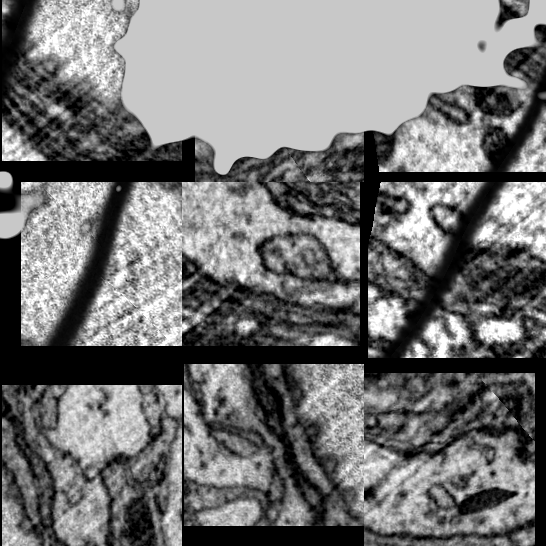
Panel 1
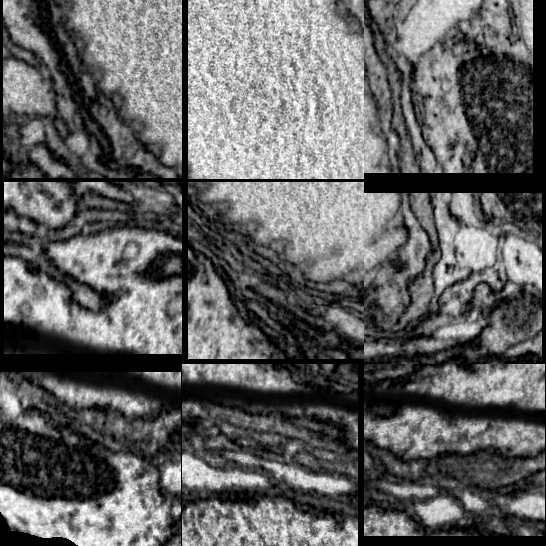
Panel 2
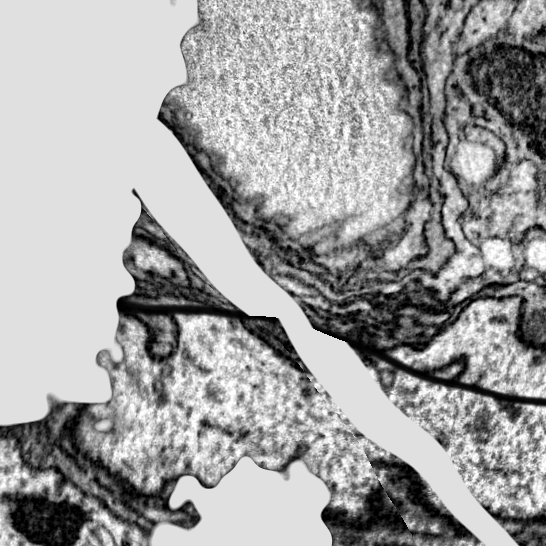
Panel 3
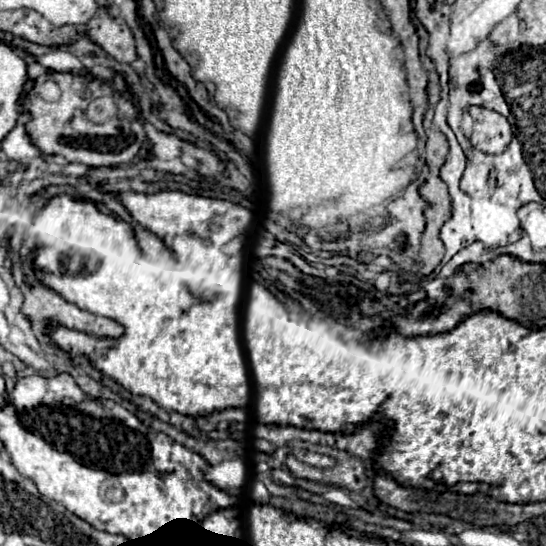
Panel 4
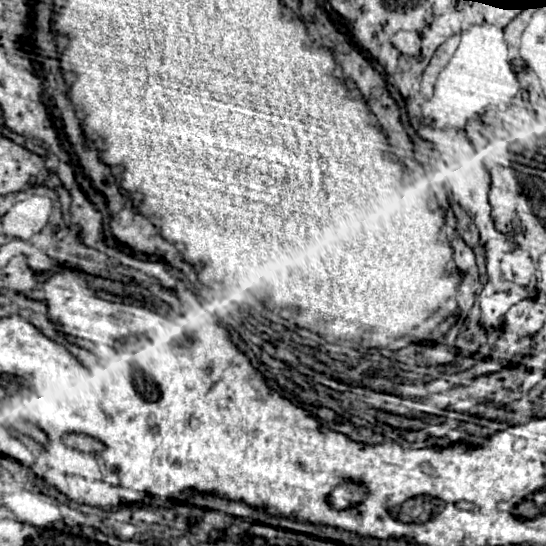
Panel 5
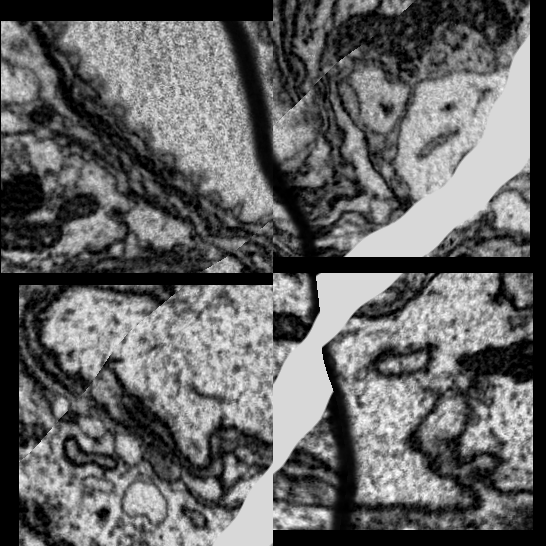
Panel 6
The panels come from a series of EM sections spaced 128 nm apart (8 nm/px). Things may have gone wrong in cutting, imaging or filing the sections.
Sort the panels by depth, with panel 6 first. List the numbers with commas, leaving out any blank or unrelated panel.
6, 3, 4, 2, 5, 1

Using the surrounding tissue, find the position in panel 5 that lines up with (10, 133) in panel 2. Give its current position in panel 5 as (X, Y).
(18, 209)

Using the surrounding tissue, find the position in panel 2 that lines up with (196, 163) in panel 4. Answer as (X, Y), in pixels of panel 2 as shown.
(138, 198)

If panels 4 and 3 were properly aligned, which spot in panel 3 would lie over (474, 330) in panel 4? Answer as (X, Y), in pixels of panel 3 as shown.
(484, 367)

